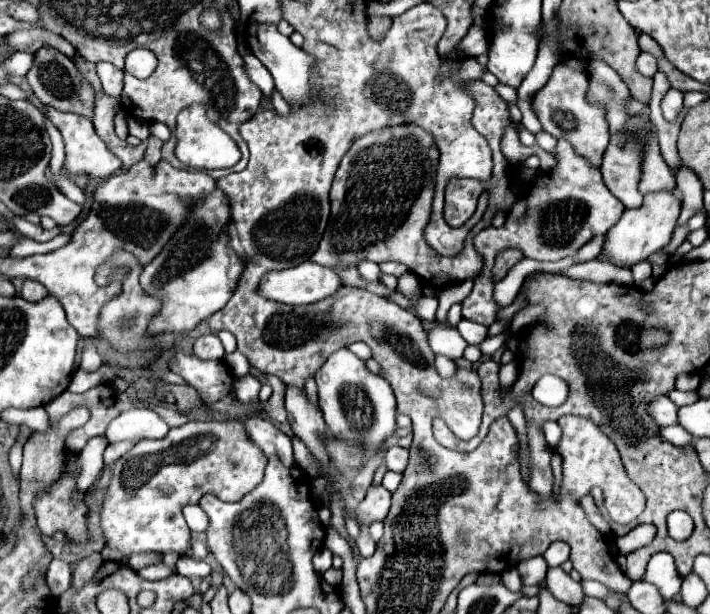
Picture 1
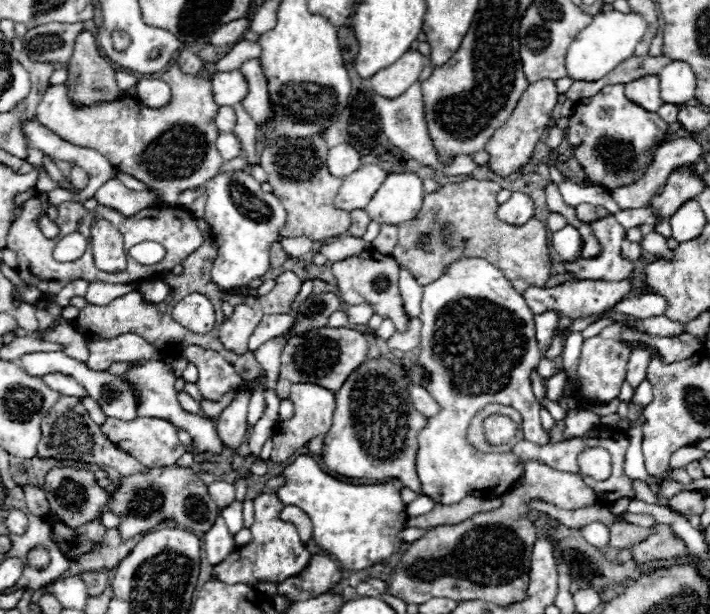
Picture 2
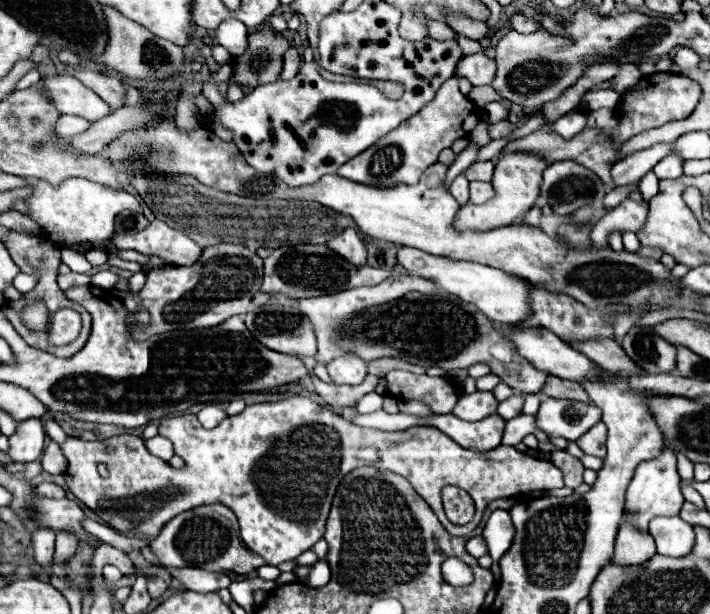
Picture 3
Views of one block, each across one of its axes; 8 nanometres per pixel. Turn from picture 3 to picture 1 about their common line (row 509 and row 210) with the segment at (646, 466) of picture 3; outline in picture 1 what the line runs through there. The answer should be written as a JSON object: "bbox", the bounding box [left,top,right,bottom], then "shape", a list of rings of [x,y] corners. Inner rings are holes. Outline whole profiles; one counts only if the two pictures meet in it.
{"bbox":[604,190,682,268],"shape":[[[662,190],[662,192],[648,192],[644,196],[644,204],[640,208],[624,210],[618,224],[614,224],[606,234],[604,252],[610,256],[610,262],[616,266],[630,268],[636,262],[646,260],[652,252],[664,248],[672,238],[680,208],[682,208],[680,192],[678,190]]]}

